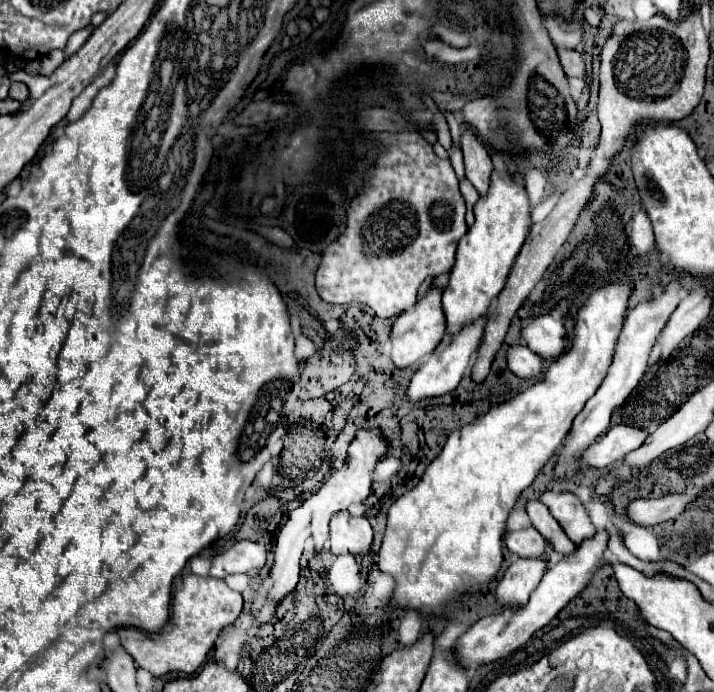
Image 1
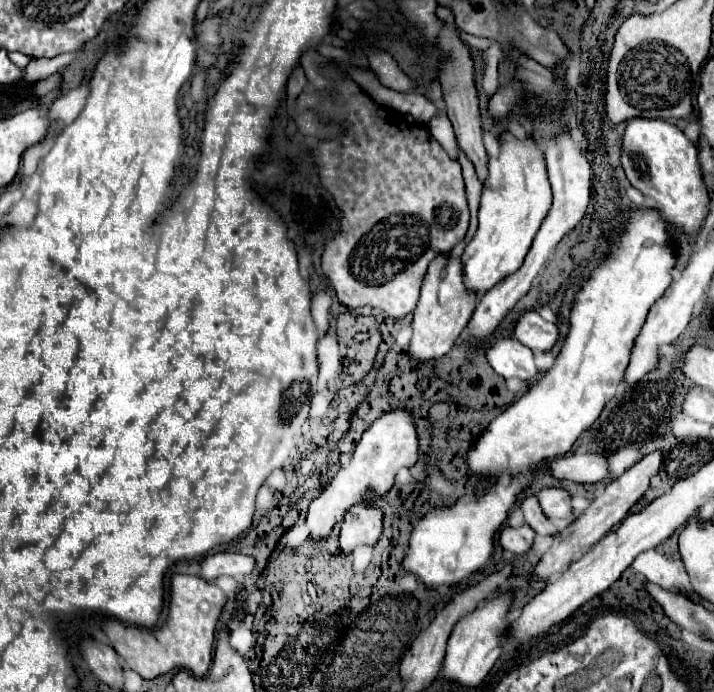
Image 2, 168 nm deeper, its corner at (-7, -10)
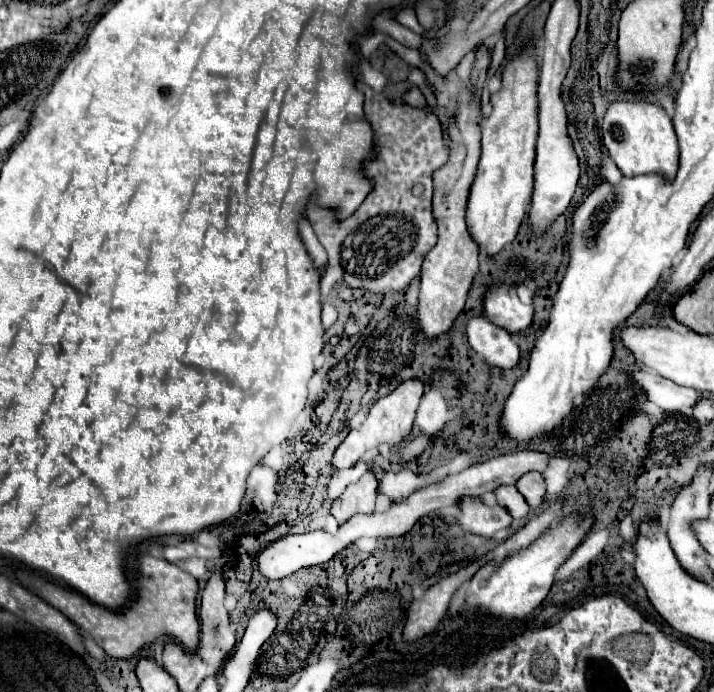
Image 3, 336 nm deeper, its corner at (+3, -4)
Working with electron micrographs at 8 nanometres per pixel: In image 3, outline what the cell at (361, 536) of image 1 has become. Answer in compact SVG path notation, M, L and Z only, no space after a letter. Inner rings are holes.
M368 470L358 482L350 484L338 500L332 504L332 516L338 520L338 524L344 524L354 514L370 514L374 512L376 502L376 478Z

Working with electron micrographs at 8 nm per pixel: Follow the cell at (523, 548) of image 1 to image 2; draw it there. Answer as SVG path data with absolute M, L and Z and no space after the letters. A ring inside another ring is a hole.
M524 524L520 528L506 526L500 532L500 544L502 544L504 550L510 550L510 552L514 552L518 556L524 556L532 548L534 536L536 536L536 532L528 524Z

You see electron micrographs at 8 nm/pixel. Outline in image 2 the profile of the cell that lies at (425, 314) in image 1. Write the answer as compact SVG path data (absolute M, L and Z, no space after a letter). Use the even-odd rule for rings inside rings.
M438 256L424 278L420 302L416 304L412 318L412 340L410 340L410 356L414 360L434 360L448 354L468 324L474 310L476 296L464 290L462 282L462 262L460 258Z

